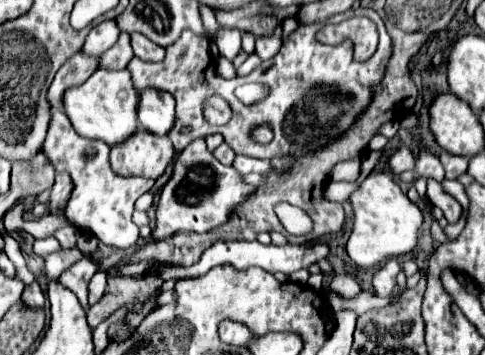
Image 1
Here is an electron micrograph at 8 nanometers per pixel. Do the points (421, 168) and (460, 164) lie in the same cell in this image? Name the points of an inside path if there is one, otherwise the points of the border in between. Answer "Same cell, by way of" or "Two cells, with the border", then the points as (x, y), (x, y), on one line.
Two cells, with the border (438, 155), (445, 169), (445, 180)

